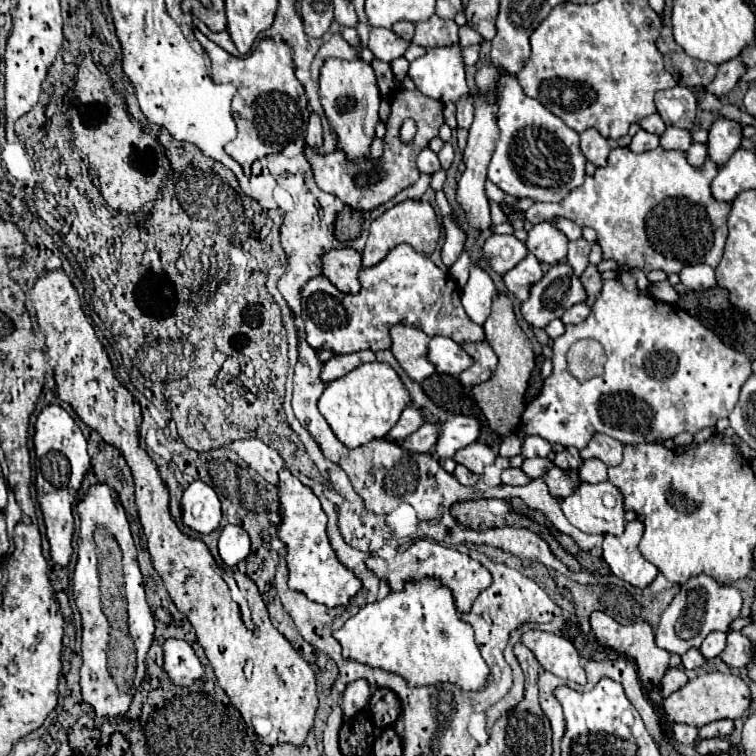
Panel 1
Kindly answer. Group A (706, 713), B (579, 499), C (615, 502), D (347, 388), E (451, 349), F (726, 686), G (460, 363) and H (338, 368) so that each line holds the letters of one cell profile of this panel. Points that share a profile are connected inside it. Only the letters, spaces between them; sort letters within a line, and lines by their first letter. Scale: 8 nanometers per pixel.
A F
B C
D
E G
H

